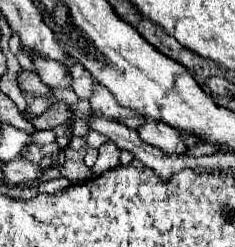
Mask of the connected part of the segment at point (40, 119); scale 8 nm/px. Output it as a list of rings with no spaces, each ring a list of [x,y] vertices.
[[[55,101],[45,113],[37,115],[31,123],[35,125],[35,129],[55,129],[73,119],[75,119],[73,109],[65,101]]]

